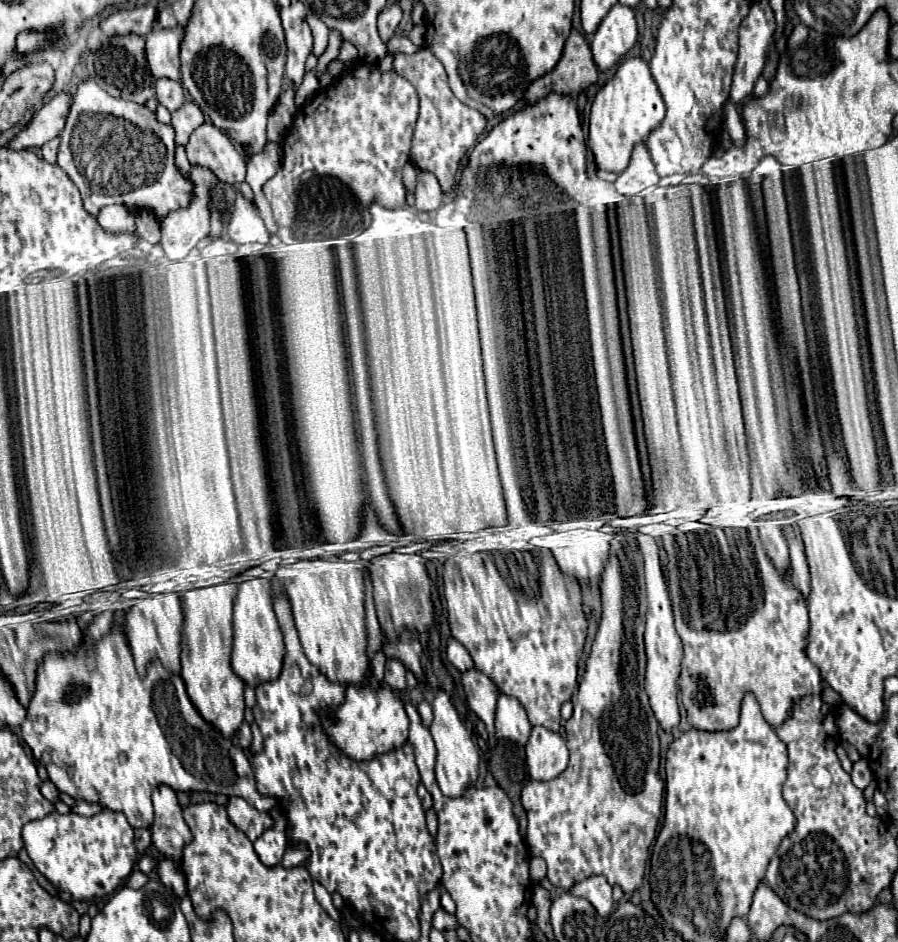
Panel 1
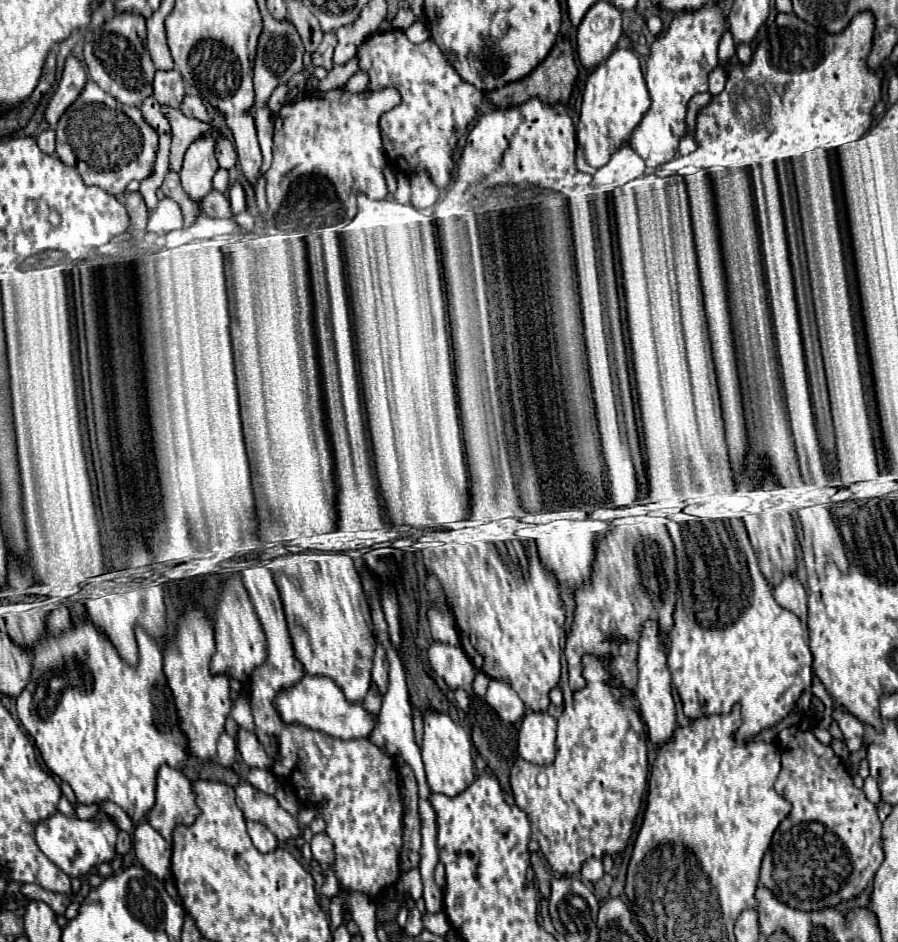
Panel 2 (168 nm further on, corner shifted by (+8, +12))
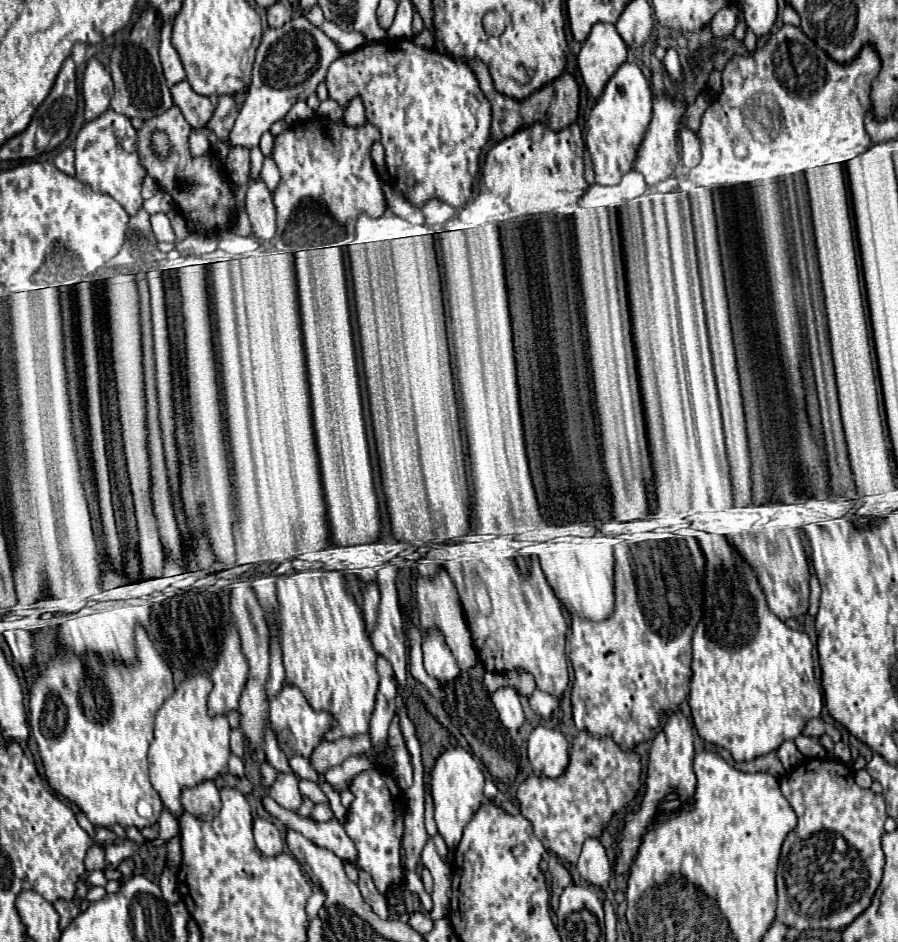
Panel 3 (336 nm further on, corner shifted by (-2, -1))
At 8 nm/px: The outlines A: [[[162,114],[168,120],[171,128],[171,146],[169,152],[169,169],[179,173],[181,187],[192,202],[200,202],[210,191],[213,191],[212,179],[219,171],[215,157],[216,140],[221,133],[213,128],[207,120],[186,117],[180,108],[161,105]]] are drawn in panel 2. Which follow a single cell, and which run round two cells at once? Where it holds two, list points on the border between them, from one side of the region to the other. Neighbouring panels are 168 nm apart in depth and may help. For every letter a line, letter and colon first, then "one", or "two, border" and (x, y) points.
A: two, border (213, 128), (210, 133), (198, 137), (184, 151), (179, 172)

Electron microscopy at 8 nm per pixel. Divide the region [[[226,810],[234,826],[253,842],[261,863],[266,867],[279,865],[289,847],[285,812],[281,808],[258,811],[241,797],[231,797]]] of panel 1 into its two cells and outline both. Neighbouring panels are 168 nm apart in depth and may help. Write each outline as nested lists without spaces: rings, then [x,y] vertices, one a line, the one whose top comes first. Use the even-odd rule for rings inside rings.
[[[231,797],[226,810],[234,826],[247,834],[252,842],[274,824],[269,812],[256,810],[241,797]]]
[[[281,808],[269,812],[274,822],[271,828],[266,829],[260,837],[253,841],[256,854],[266,867],[274,867],[282,861],[282,856],[289,847],[289,838],[286,835],[287,818]]]

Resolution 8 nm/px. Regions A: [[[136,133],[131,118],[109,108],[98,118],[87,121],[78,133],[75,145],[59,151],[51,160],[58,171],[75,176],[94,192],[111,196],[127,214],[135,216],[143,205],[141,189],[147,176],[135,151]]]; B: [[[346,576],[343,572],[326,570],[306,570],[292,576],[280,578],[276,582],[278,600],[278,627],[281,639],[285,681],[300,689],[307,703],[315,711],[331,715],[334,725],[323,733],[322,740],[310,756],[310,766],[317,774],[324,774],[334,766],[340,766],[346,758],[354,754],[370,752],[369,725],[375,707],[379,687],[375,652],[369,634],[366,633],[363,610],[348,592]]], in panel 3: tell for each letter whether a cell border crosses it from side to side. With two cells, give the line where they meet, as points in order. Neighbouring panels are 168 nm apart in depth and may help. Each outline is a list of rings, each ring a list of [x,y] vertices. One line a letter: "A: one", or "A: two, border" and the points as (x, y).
A: two, border (73, 147), (74, 161), (75, 175)
B: two, border (368, 733), (352, 738), (338, 738), (331, 742), (323, 743)

